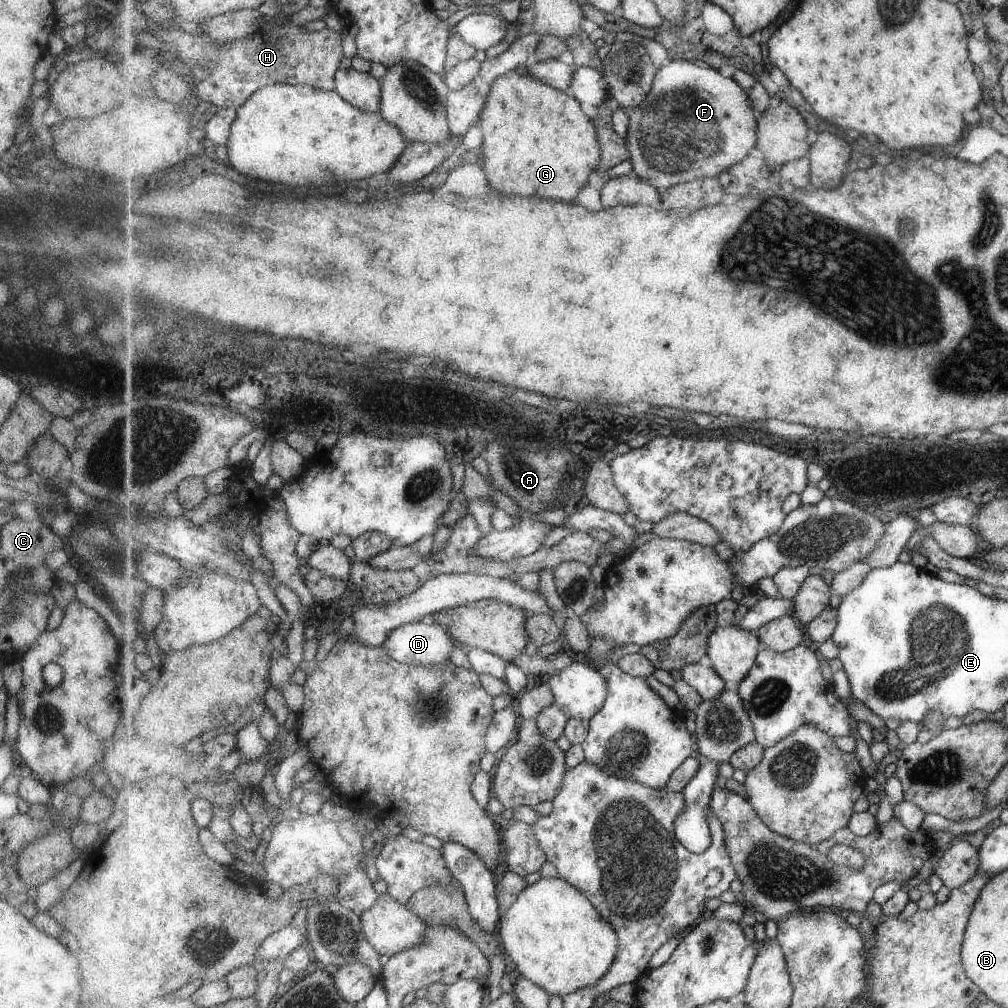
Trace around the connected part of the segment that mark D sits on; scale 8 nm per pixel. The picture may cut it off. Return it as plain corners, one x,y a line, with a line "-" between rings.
439,623
403,624
383,643
386,658
408,665
431,666
451,662
451,652
458,643

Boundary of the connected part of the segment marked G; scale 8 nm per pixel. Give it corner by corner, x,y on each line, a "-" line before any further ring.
528,64
509,70
494,80
483,112
480,126
484,142
485,172
489,184
503,194
543,196
567,203
575,203
581,190
587,186
589,176
597,171
601,146
591,119
581,110
581,102
573,94
568,95
555,86
535,78
529,72

